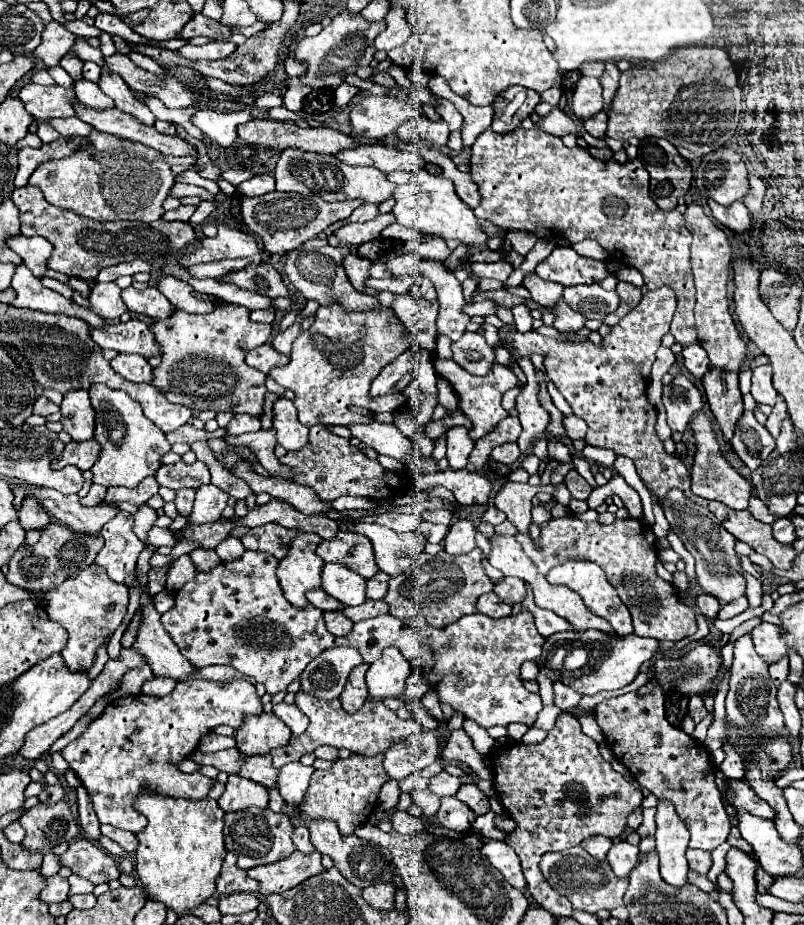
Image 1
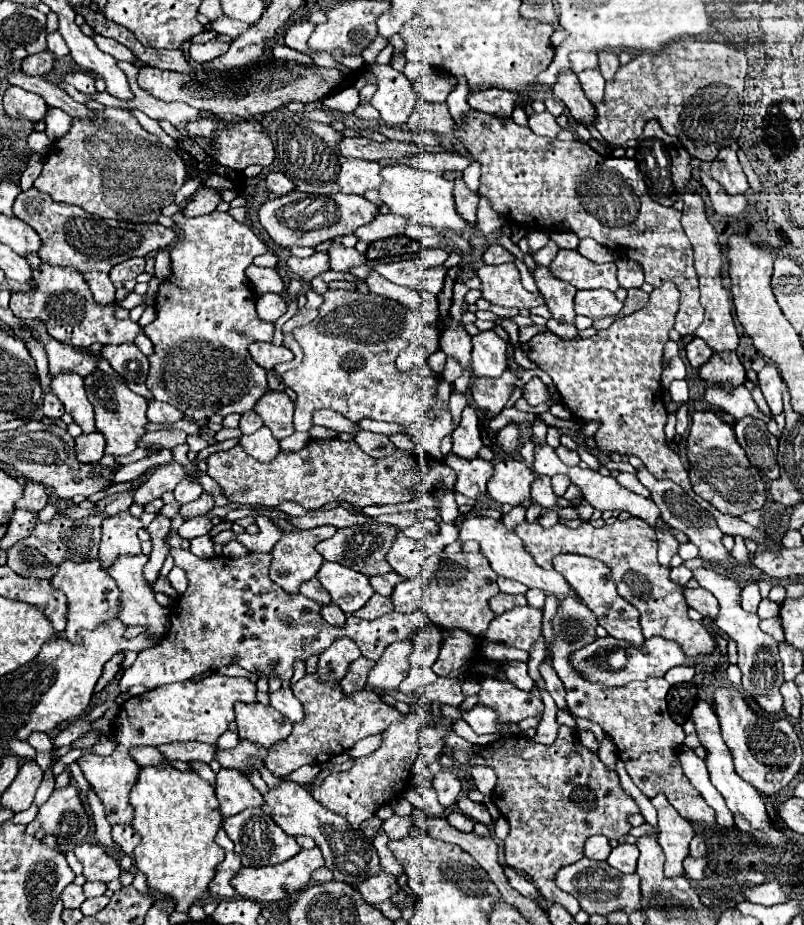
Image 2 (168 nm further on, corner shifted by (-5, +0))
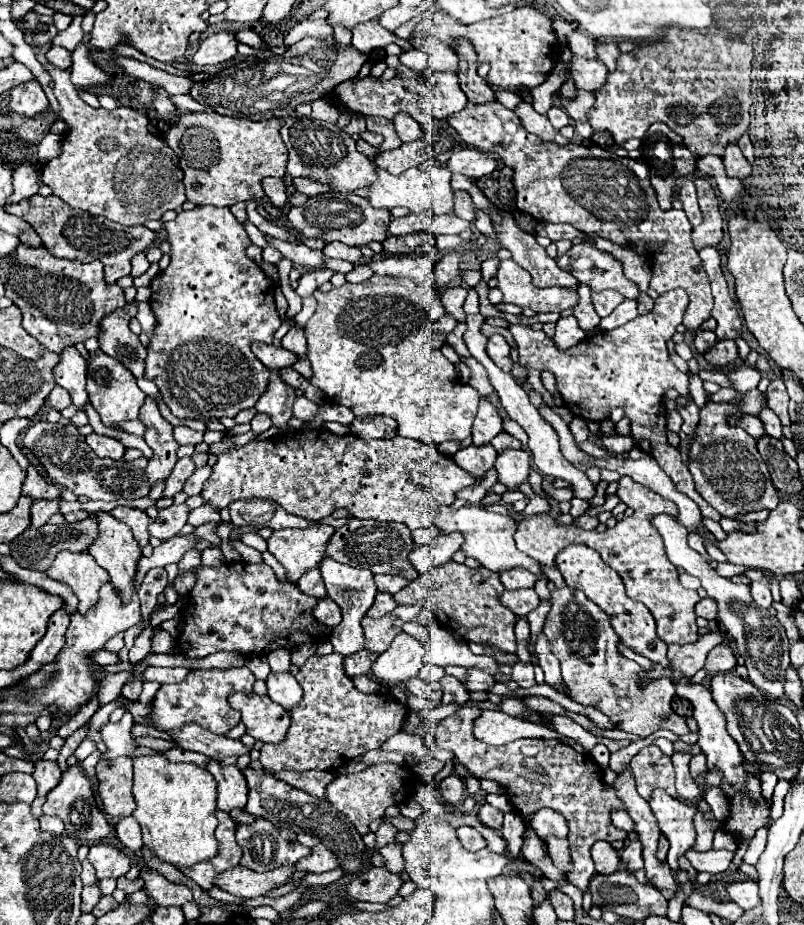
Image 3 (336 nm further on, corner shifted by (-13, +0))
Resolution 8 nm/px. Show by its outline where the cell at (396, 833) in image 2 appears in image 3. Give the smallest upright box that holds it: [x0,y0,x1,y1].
[375,822,399,850]

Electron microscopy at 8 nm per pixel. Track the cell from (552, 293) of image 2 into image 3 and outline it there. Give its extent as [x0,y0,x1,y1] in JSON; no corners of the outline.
[495,212,579,290]

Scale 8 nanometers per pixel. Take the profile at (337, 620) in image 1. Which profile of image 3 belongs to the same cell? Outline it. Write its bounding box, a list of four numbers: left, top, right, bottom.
[315,598,341,628]

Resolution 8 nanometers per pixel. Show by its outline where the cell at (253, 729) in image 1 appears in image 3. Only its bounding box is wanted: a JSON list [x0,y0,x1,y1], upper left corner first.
[229,694,291,744]

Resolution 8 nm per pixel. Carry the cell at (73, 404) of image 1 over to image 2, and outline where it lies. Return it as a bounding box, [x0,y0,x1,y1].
[51,372,95,434]

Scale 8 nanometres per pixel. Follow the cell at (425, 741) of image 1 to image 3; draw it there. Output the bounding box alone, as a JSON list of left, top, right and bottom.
[435,706,627,894]

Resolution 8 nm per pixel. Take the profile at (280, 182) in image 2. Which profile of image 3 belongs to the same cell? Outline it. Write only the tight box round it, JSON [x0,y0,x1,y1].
[293,178,331,196]

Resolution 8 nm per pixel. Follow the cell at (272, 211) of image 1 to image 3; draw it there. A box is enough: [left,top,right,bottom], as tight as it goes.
[287,192,391,246]

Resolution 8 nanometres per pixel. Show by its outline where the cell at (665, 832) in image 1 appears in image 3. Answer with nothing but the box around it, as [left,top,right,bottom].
[649,790,697,870]

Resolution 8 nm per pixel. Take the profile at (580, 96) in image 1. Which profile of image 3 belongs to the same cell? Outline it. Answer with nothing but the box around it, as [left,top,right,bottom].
[571,56,607,94]

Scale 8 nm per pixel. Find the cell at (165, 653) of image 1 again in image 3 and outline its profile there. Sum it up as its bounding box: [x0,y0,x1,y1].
[89,512,141,604]

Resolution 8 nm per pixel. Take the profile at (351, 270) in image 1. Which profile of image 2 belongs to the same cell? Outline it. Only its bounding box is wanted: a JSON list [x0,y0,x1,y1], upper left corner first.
[329,242,365,272]

